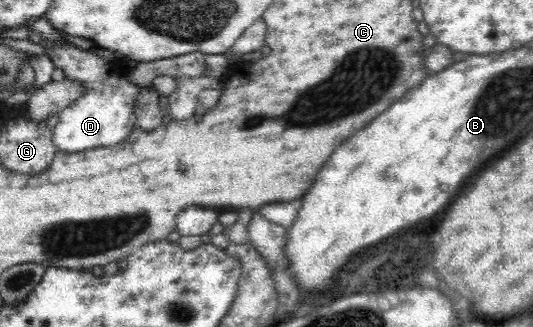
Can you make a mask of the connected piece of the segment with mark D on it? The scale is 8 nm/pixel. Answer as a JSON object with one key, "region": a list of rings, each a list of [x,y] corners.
{"region":[[[70,43],[59,44],[58,46],[48,45],[46,47],[46,56],[55,69],[63,71],[65,81],[78,83],[82,87],[81,95],[77,96],[77,99],[74,99],[58,113],[59,121],[52,129],[53,143],[58,150],[71,153],[95,149],[96,147],[111,147],[127,139],[133,133],[133,129],[138,127],[135,103],[137,103],[137,97],[139,97],[142,87],[129,80],[130,67],[123,63],[122,60],[105,60],[105,58],[99,56],[97,52],[93,52],[91,49],[82,49]]]}

